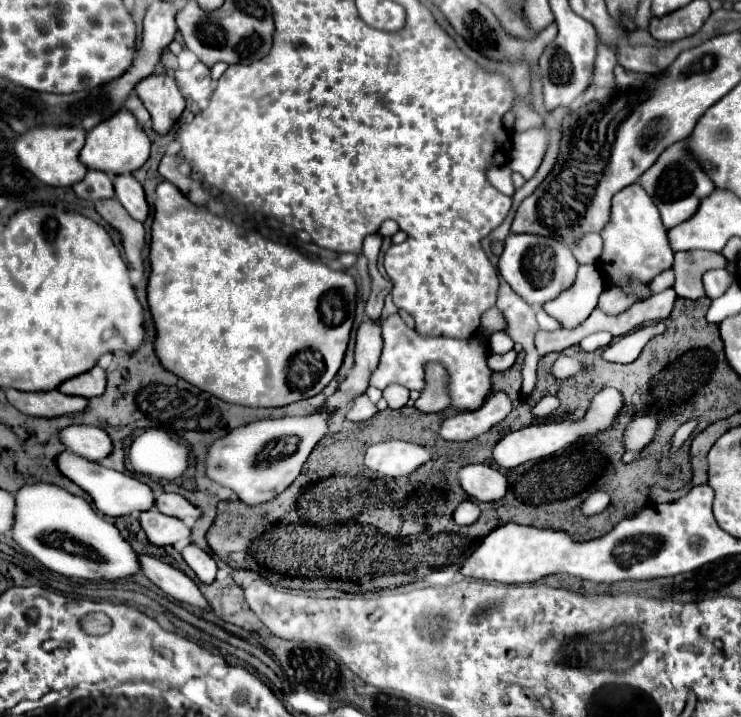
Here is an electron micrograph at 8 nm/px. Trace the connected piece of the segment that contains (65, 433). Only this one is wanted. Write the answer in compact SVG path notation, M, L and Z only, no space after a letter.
M70 426L60 432L60 440L70 452L92 462L108 458L114 450L110 436L96 426Z

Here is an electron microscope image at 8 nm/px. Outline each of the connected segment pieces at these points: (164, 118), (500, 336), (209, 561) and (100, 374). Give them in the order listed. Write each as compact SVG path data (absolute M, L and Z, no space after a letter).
M152 74L138 82L136 94L150 112L154 130L162 136L172 130L186 108L186 100L178 90L176 80L164 74Z
M494 332L490 338L490 350L498 352L498 354L512 350L512 338L506 332Z
M196 544L186 546L182 550L182 558L194 570L194 574L200 578L200 582L210 584L216 578L216 562L214 562L214 558L208 552L204 552L202 548L198 548Z
M94 366L92 370L66 380L58 390L62 394L72 394L72 396L82 396L82 398L100 396L106 390L106 372L100 366Z

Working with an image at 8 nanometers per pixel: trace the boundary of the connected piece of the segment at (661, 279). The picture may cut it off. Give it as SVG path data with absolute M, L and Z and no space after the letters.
M670 268L670 270L664 270L662 274L658 274L650 284L648 284L648 288L652 290L652 294L658 294L658 292L662 292L662 290L666 290L666 288L672 288L674 286L674 270Z

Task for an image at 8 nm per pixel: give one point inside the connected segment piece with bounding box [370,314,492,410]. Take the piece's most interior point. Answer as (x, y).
(405, 353)

